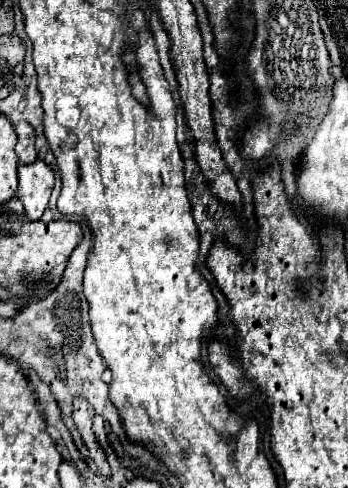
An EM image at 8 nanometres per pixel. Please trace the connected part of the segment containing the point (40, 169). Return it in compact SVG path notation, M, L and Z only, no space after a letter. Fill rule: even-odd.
M43 160L19 164L17 198L23 202L29 220L41 220L53 190L53 182L53 170Z

